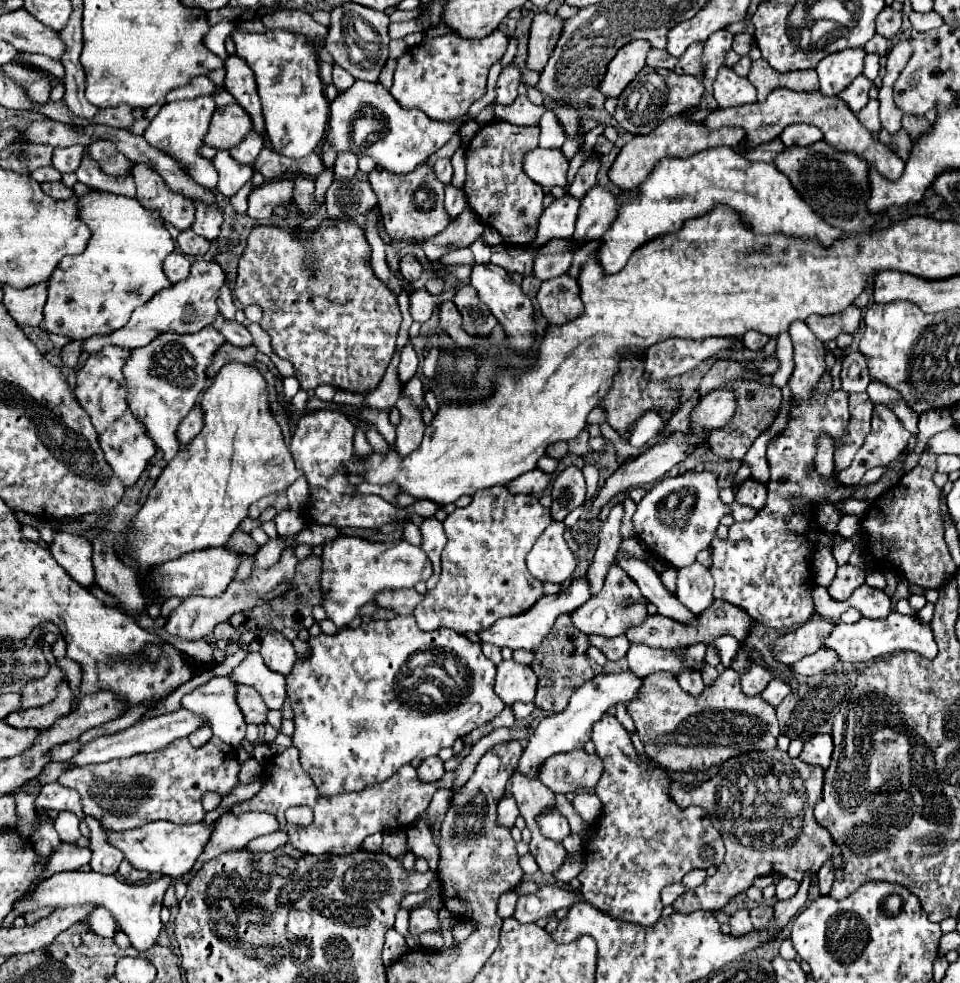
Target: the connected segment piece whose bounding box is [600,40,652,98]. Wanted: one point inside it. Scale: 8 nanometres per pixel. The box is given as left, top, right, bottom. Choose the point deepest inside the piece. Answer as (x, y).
(629, 61)

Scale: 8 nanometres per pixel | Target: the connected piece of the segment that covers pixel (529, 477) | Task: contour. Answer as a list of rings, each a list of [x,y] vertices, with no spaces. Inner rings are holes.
[[[540,468],[530,470],[530,474],[522,474],[522,478],[516,478],[514,482],[508,482],[506,488],[514,490],[514,494],[534,494],[540,496],[542,490],[546,490],[550,484],[550,474],[542,472]]]

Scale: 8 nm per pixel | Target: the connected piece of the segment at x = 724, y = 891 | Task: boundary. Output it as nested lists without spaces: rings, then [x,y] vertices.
[[[788,758],[788,764],[792,764],[800,778],[804,780],[804,788],[806,788],[806,814],[804,814],[804,822],[802,822],[802,830],[798,834],[798,838],[794,840],[794,844],[790,846],[778,846],[778,844],[768,844],[766,850],[758,850],[758,840],[754,842],[754,838],[742,838],[738,842],[738,836],[734,834],[726,834],[726,830],[718,830],[724,838],[724,846],[726,846],[726,856],[724,862],[718,866],[716,874],[706,878],[706,882],[698,888],[686,890],[674,904],[672,908],[676,912],[682,914],[690,914],[696,910],[722,910],[738,892],[746,890],[752,886],[752,880],[758,876],[768,876],[768,874],[780,874],[786,878],[794,878],[794,880],[802,880],[802,876],[812,870],[816,872],[824,860],[828,856],[832,856],[834,852],[838,852],[838,848],[834,846],[834,840],[830,838],[830,832],[826,830],[826,826],[818,826],[818,822],[814,822],[814,806],[822,794],[822,782],[824,782],[824,770],[820,766],[806,766],[806,762],[802,762],[800,758]]]

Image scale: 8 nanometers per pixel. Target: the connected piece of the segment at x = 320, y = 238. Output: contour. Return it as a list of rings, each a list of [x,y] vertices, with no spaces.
[[[336,218],[336,220],[324,220],[318,228],[310,230],[308,232],[308,238],[306,238],[308,244],[318,244],[316,246],[316,252],[306,252],[304,250],[304,244],[300,238],[296,238],[296,234],[292,230],[282,230],[282,228],[276,228],[276,226],[254,226],[250,230],[250,236],[246,240],[246,248],[240,256],[240,262],[238,262],[238,278],[236,278],[236,286],[234,286],[234,296],[242,302],[242,304],[258,304],[262,310],[264,310],[264,316],[260,320],[260,326],[266,334],[270,334],[272,338],[272,350],[288,360],[294,368],[296,368],[296,378],[300,382],[300,386],[304,390],[314,390],[316,386],[320,384],[330,384],[334,388],[342,388],[342,390],[348,390],[348,392],[368,392],[372,390],[372,380],[382,380],[384,378],[384,372],[396,352],[396,340],[398,340],[398,328],[400,328],[400,322],[402,322],[402,314],[400,314],[400,308],[398,308],[398,302],[396,302],[396,294],[374,274],[372,270],[372,262],[370,262],[370,252],[372,252],[372,246],[368,244],[366,236],[364,236],[364,230],[354,222],[354,220],[348,220],[348,218]]]

